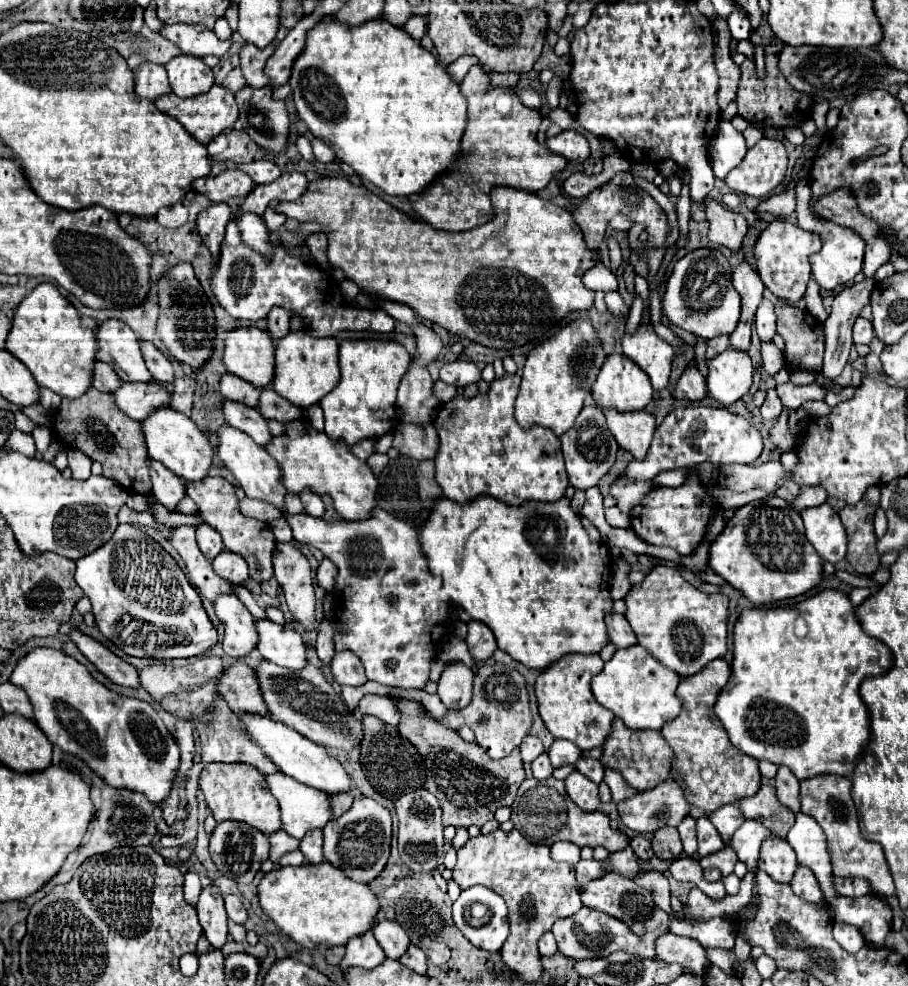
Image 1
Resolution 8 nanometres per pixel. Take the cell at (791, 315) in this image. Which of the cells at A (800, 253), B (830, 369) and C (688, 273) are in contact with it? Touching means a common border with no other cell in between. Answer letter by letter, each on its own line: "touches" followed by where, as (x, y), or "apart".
A: touches (787, 301)
B: touches (824, 347)
C: apart

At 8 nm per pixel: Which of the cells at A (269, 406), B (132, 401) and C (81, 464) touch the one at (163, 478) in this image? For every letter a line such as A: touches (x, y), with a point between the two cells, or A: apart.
A: apart
B: apart
C: apart

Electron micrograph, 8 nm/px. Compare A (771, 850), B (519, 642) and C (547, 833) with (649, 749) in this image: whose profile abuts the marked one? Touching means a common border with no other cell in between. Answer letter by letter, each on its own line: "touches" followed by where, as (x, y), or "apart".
A: apart
B: apart
C: apart

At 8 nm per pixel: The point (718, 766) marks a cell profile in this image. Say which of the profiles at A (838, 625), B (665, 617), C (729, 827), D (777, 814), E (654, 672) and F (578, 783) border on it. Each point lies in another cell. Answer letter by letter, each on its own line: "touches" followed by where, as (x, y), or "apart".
A: touches (724, 726)
B: touches (703, 667)
C: touches (722, 806)
D: touches (750, 796)
E: touches (681, 707)
F: apart

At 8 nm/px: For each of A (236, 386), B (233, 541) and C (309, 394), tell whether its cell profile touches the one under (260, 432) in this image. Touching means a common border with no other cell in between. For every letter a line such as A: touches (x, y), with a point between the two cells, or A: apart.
A: touches (239, 402)
B: apart
C: apart

